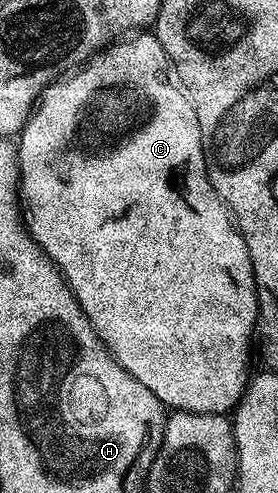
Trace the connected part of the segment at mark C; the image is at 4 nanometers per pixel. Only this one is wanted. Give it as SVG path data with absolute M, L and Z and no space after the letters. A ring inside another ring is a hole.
M134 32L129 36L119 37L103 50L99 50L77 72L53 82L43 92L36 103L36 109L26 119L17 144L20 209L26 230L34 238L34 243L58 267L58 271L76 296L84 316L88 316L92 328L98 333L108 352L171 411L229 415L242 399L246 384L252 377L250 337L255 337L258 325L258 290L254 287L254 269L248 256L248 248L242 235L238 233L237 225L230 211L226 209L225 202L210 183L194 105L181 85L172 80L166 53L157 36L153 32Z

